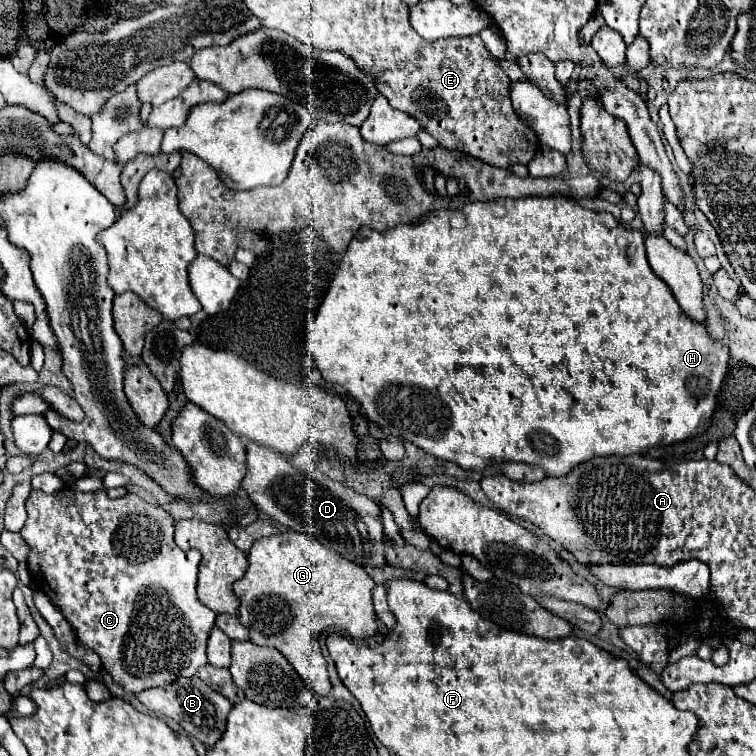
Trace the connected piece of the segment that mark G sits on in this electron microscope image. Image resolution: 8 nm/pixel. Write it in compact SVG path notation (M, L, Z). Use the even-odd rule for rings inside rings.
M286 531L274 537L258 539L248 553L248 571L242 579L234 583L234 593L240 597L238 619L250 631L250 641L256 645L268 645L278 649L288 663L306 679L316 695L330 695L332 685L326 671L326 661L320 653L316 631L326 625L340 625L354 639L364 639L376 633L376 615L372 607L372 587L374 581L364 567L352 563L346 557L340 557L334 551L328 551L316 539L302 533Z

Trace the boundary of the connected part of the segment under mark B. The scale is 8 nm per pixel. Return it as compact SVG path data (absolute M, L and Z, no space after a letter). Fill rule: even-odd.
M182 677L182 679L178 679L178 681L174 681L174 683L166 685L166 687L144 689L136 697L146 709L154 709L154 711L160 711L162 715L168 715L168 717L176 719L180 723L180 727L186 729L188 735L202 741L206 745L206 749L214 747L216 741L222 737L222 733L226 729L228 711L232 709L232 703L224 695L210 689L198 677L190 677L190 679Z

